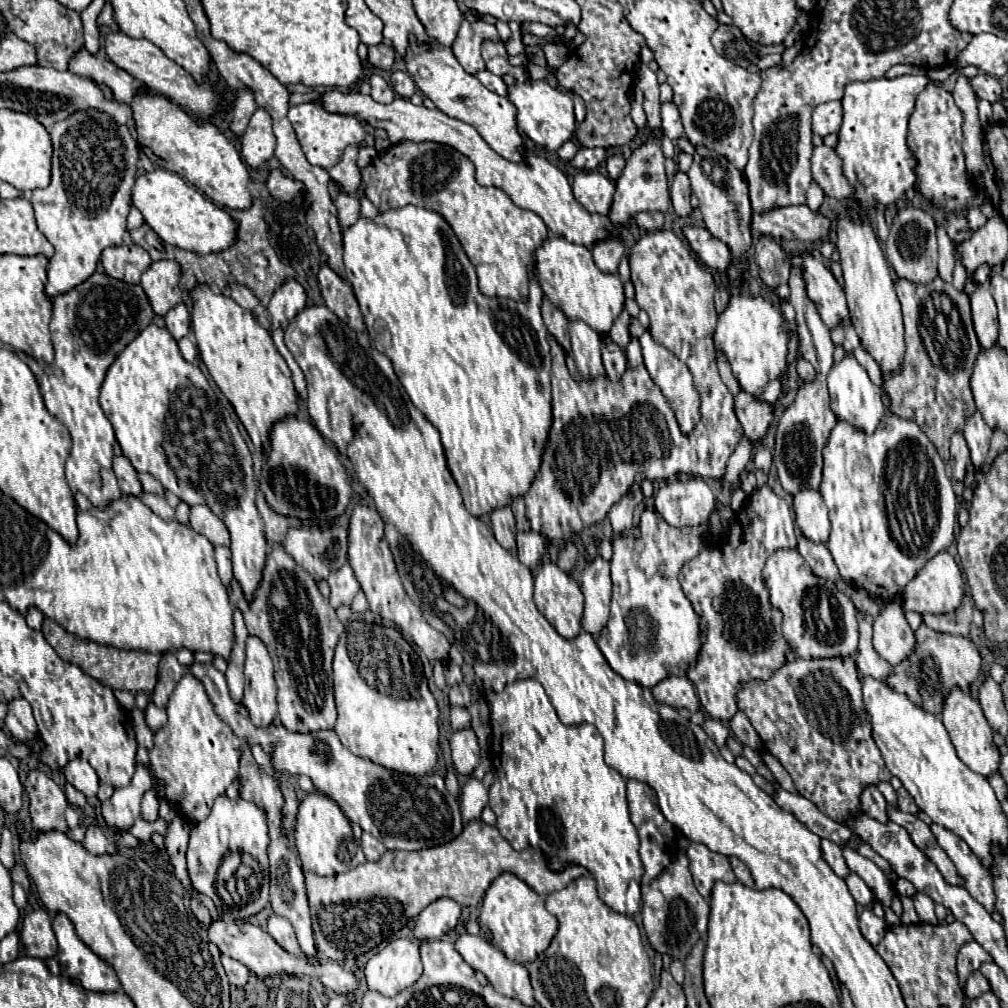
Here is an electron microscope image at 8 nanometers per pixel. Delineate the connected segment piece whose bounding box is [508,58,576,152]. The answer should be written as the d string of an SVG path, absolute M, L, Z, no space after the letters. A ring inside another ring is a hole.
M528 58L522 62L524 72L528 74L526 82L518 82L514 86L508 86L508 100L516 106L516 122L518 128L536 144L548 148L550 152L558 150L564 142L568 142L576 130L576 118L574 118L574 102L570 96L562 94L560 90L552 88L548 82L548 68L536 66Z

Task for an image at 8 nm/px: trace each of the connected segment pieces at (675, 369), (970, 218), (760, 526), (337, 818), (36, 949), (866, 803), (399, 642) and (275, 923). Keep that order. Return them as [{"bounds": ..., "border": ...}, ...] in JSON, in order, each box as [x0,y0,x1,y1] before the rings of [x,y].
[{"bounds":[640,332,700,436],"border":[[[644,332],[640,336],[640,346],[642,346],[643,361],[648,374],[654,380],[654,384],[662,390],[666,402],[670,404],[670,408],[672,408],[672,412],[676,416],[676,422],[678,422],[682,434],[690,436],[692,430],[694,430],[694,426],[700,422],[700,394],[698,394],[696,386],[694,386],[694,378],[688,372],[688,366],[684,362],[680,362],[680,358],[674,352],[670,352],[662,344],[658,344],[650,336],[650,332]]]},{"bounds":[966,206,986,232],"border":[[[966,206],[966,222],[968,222],[968,230],[976,232],[980,226],[984,226],[986,216],[974,206]]]},{"bounds":[678,484,796,722],"border":[[[766,484],[752,492],[744,508],[738,510],[735,521],[722,552],[708,550],[688,560],[678,576],[686,598],[700,618],[702,630],[702,648],[696,662],[688,668],[688,678],[694,682],[704,710],[720,722],[728,722],[738,712],[740,684],[768,680],[786,664],[786,656],[792,650],[782,636],[782,614],[770,604],[770,594],[762,578],[764,562],[770,554],[780,548],[796,548],[792,512]]]},{"bounds":[296,794,366,876],"border":[[[308,794],[298,808],[298,824],[296,824],[296,848],[302,860],[302,870],[304,872],[314,872],[318,876],[332,876],[340,872],[348,872],[362,864],[366,858],[354,840],[352,828],[348,818],[342,814],[340,806],[326,794]]]},{"bounds":[20,910,56,958],"border":[[[46,910],[30,912],[22,922],[20,932],[24,950],[32,958],[52,958],[56,954],[56,938],[52,932],[52,920]]]},{"bounds":[860,786,888,822],"border":[[[876,786],[864,788],[864,792],[860,796],[860,808],[868,816],[876,818],[878,822],[888,822],[888,816],[886,816],[886,800],[884,800],[884,796],[880,794],[880,790]]]},{"bounds":[332,622,440,776],"border":[[[348,622],[336,646],[332,680],[338,710],[334,732],[352,754],[412,776],[424,776],[434,770],[440,712],[428,690],[418,654],[398,630]]]},{"bounds":[266,914,300,954],"border":[[[272,914],[268,918],[266,930],[284,950],[288,950],[290,954],[300,954],[300,944],[296,940],[296,932],[294,932],[292,924],[286,918],[282,918],[278,914]]]}]

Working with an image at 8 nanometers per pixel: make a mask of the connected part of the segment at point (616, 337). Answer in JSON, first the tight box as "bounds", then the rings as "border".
{"bounds":[608,312,630,350],"border":[[[622,312],[622,314],[620,314],[620,318],[614,322],[612,330],[608,332],[608,334],[610,334],[610,338],[612,338],[612,342],[616,342],[622,350],[624,350],[624,348],[628,346],[628,342],[630,342],[630,334],[628,334],[628,320],[630,320],[628,312]]]}

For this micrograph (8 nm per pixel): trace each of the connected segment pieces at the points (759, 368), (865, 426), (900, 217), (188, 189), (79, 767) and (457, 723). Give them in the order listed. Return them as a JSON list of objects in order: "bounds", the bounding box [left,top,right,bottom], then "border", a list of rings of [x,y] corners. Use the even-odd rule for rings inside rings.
[{"bounds":[714,294,788,396],"border":[[[734,294],[730,296],[728,306],[718,316],[718,326],[714,330],[716,352],[724,354],[730,362],[732,374],[740,382],[742,390],[758,396],[770,380],[778,380],[786,368],[788,354],[788,332],[782,320],[780,310],[762,296]],[[754,368],[754,370],[752,370]]]},{"bounds":[828,356,886,434],"border":[[[846,356],[842,362],[836,362],[832,366],[828,374],[828,392],[830,392],[830,406],[840,420],[850,422],[850,416],[852,416],[854,426],[864,430],[866,434],[872,434],[878,428],[880,418],[886,412],[886,406],[882,402],[882,390],[868,378],[866,370],[858,364],[854,356]]]},{"bounds":[886,206,938,284],"border":[[[914,206],[902,208],[890,226],[890,234],[886,240],[886,260],[892,264],[900,278],[908,278],[916,284],[932,282],[938,276],[938,244],[934,218],[928,212],[918,210]]]},{"bounds":[132,170,236,254],"border":[[[152,170],[136,176],[136,184],[132,188],[132,206],[142,212],[144,222],[160,236],[162,242],[182,250],[212,254],[230,248],[236,240],[236,222],[228,216],[228,212],[206,200],[202,192],[168,170]]]},{"bounds":[64,758,98,798],"border":[[[76,758],[76,760],[68,762],[68,766],[64,768],[64,776],[86,798],[96,796],[96,792],[98,792],[98,776],[96,776],[94,768],[86,760]]]},{"bounds":[450,708,470,730],"border":[[[452,708],[450,712],[450,726],[452,730],[466,730],[470,728],[470,714],[466,710],[460,710],[460,708]]]}]

